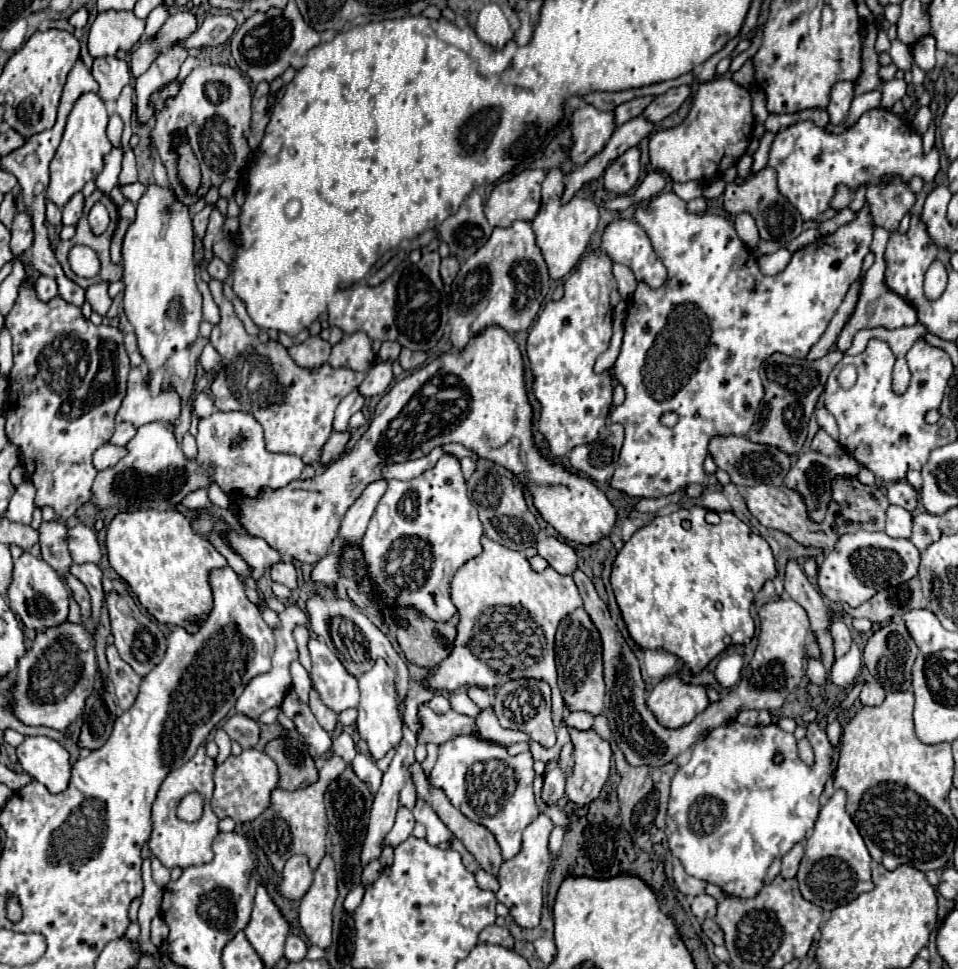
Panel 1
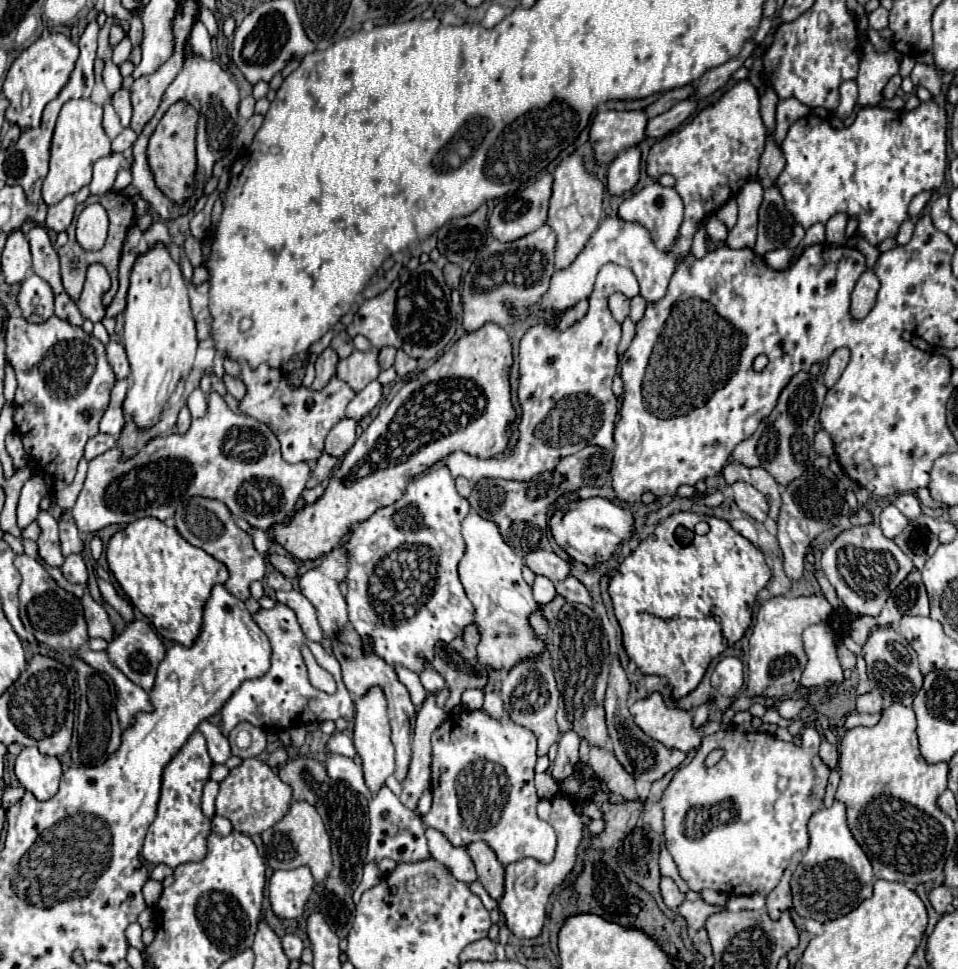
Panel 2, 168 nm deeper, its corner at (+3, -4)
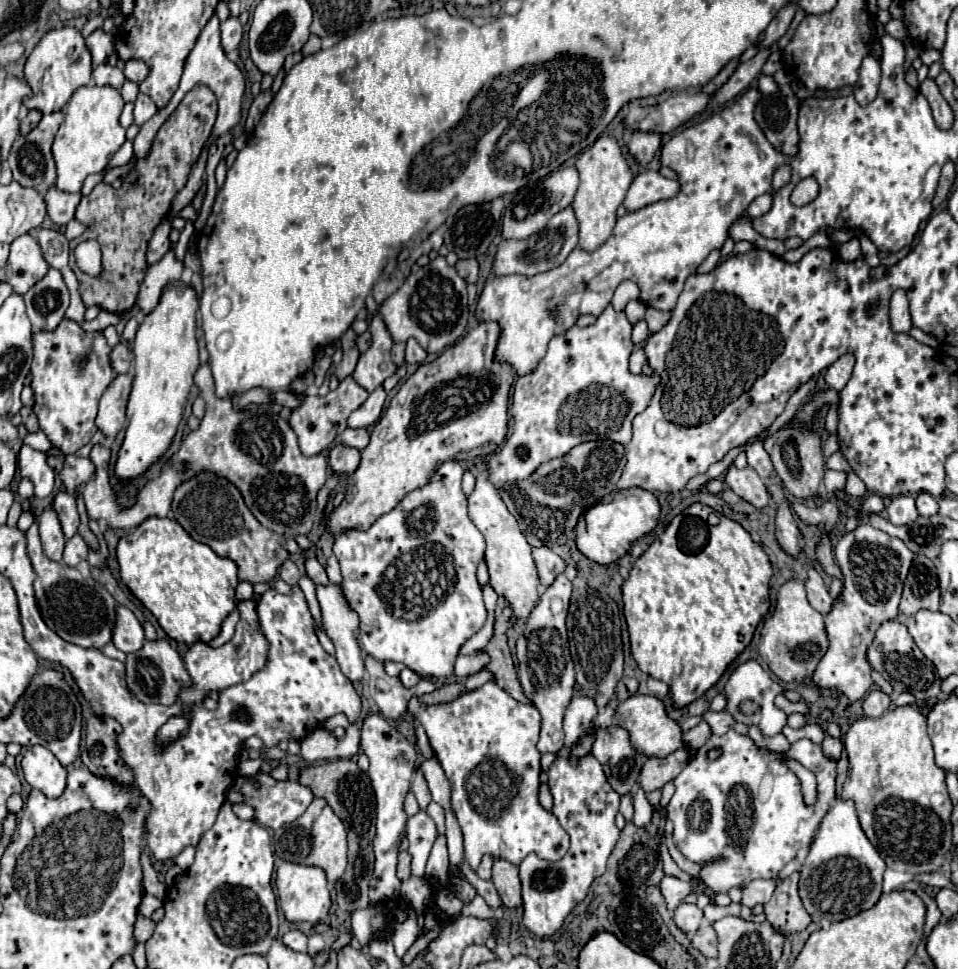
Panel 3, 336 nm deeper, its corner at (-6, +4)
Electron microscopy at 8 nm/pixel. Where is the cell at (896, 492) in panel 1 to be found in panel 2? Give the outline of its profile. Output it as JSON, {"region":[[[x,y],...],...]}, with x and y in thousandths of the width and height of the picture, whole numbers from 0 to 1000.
{"region":[[[944,508],[944,510],[937,510],[933,516],[931,516],[931,520],[948,535],[948,537],[952,537],[952,535],[958,535],[960,530],[962,530],[962,526],[960,526],[960,516],[956,514],[956,510],[954,508]]]}

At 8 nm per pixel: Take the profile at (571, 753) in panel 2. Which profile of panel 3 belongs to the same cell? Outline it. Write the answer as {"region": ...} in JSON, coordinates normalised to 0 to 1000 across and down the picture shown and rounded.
{"region":[[[602,706],[588,743],[590,770],[598,770],[609,757],[613,757],[617,753],[617,745],[621,739],[623,739],[623,729],[619,720],[606,716],[606,708]]]}

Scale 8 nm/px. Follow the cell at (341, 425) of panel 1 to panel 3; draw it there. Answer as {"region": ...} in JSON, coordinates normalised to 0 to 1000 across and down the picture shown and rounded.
{"region":[[[346,460],[343,466],[343,481],[350,487],[350,491],[358,491],[358,489],[368,489],[375,481],[375,466],[371,462],[362,462],[362,460]]]}

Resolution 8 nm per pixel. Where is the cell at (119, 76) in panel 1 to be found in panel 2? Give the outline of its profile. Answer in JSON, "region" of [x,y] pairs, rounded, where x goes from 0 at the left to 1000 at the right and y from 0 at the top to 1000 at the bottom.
{"region":[[[123,91],[123,95],[117,99],[117,109],[119,114],[123,116],[125,124],[127,124],[127,130],[134,130],[136,128],[136,122],[138,122],[138,107],[136,107],[136,95],[132,91]]]}

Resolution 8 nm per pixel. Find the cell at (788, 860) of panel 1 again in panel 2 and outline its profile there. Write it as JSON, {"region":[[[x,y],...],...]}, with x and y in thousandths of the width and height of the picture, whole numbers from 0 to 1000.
{"region":[[[825,896],[818,898],[816,902],[816,908],[812,910],[812,914],[802,923],[800,927],[800,941],[806,945],[806,947],[814,947],[816,941],[825,939],[827,941],[827,947],[829,951],[833,954],[835,960],[839,960],[839,954],[837,954],[837,947],[833,947],[833,943],[827,939],[827,925],[825,925]]]}

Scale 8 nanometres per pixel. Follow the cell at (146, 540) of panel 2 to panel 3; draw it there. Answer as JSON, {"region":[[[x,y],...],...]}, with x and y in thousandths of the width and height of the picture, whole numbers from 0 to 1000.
{"region":[[[156,535],[145,541],[141,549],[128,553],[122,563],[122,578],[128,603],[164,638],[172,654],[185,663],[201,667],[204,663],[222,660],[229,654],[233,640],[245,630],[245,607],[249,603],[247,582],[239,576],[227,574],[218,563],[197,555],[197,551],[193,551],[193,547],[178,535]]]}

